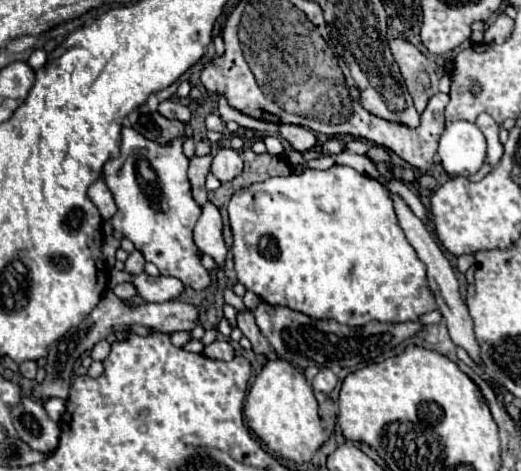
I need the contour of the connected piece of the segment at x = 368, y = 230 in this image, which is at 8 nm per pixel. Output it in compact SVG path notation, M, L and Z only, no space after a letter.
M331 166L329 170L305 168L301 174L289 174L285 178L269 178L265 182L251 184L249 188L243 188L233 194L233 198L229 202L229 222L231 222L231 230L233 230L233 238L235 238L231 252L233 252L233 260L235 260L237 278L247 290L255 292L267 304L287 306L287 308L307 314L315 320L337 320L339 324L345 324L345 326L363 326L371 320L379 320L379 322L387 322L387 324L409 322L409 320L415 322L423 314L437 310L435 296L427 286L425 266L423 266L423 262L419 262L413 246L407 242L401 226L397 224L395 210L393 210L391 198L389 198L389 190L385 186L381 186L375 178L359 174L351 166Z

